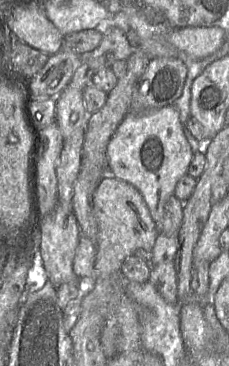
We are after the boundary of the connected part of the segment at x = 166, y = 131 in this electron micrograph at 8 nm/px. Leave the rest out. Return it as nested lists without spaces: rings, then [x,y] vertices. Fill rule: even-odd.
[[[174,105],[150,111],[145,114],[128,113],[107,145],[108,170],[115,178],[133,185],[142,195],[152,220],[163,218],[164,206],[169,197],[174,195],[177,182],[188,174],[188,167],[193,159],[192,148],[184,134],[179,117],[179,110]]]

